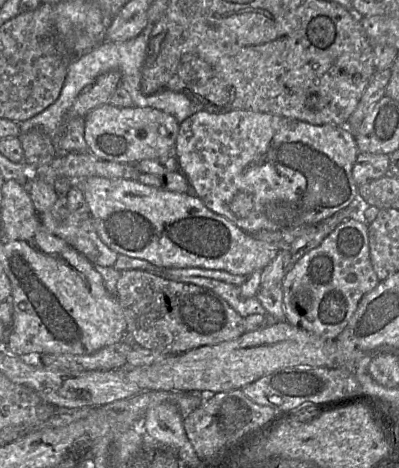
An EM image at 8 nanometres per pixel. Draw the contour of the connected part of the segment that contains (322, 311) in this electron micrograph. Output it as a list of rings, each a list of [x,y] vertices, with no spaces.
[[[360,217],[341,222],[285,275],[281,287],[286,321],[327,340],[336,340],[361,299],[380,282],[370,259],[368,223]]]

